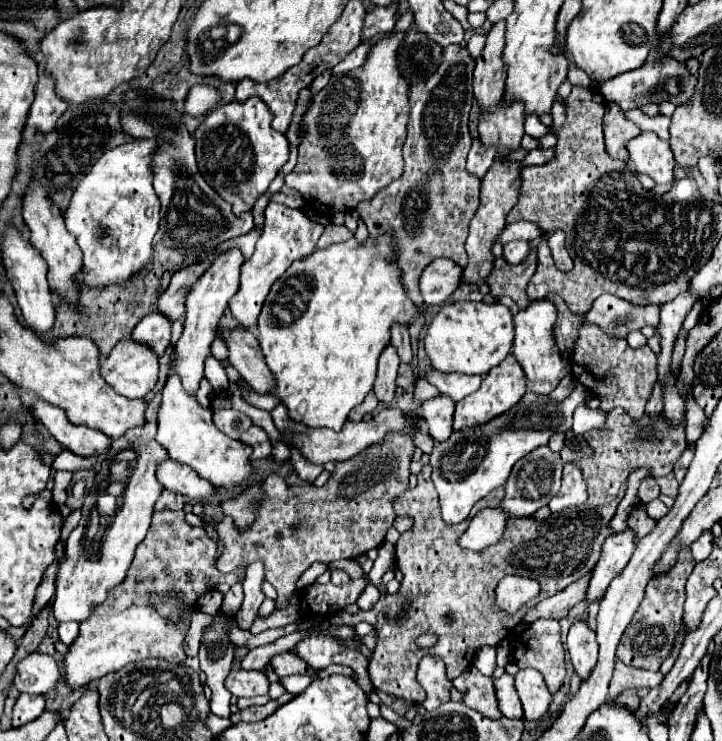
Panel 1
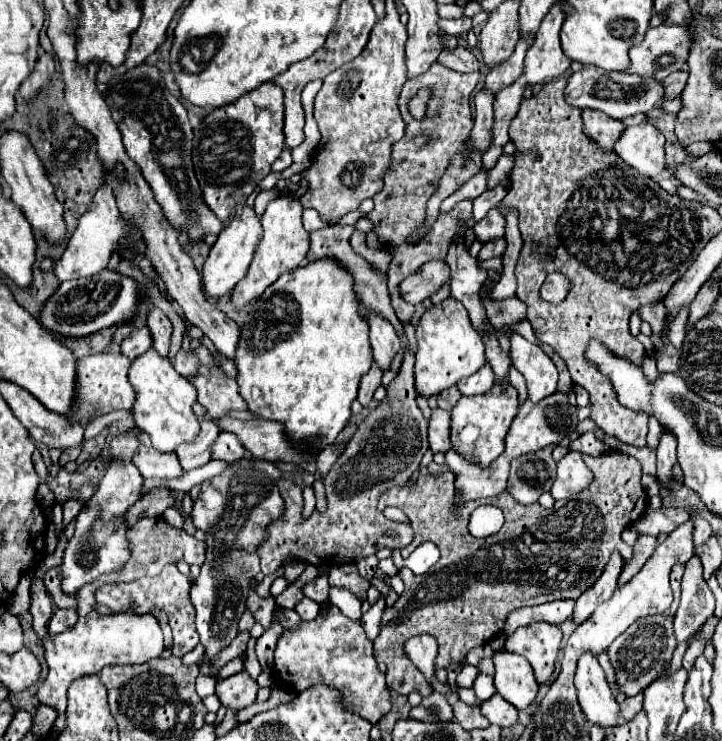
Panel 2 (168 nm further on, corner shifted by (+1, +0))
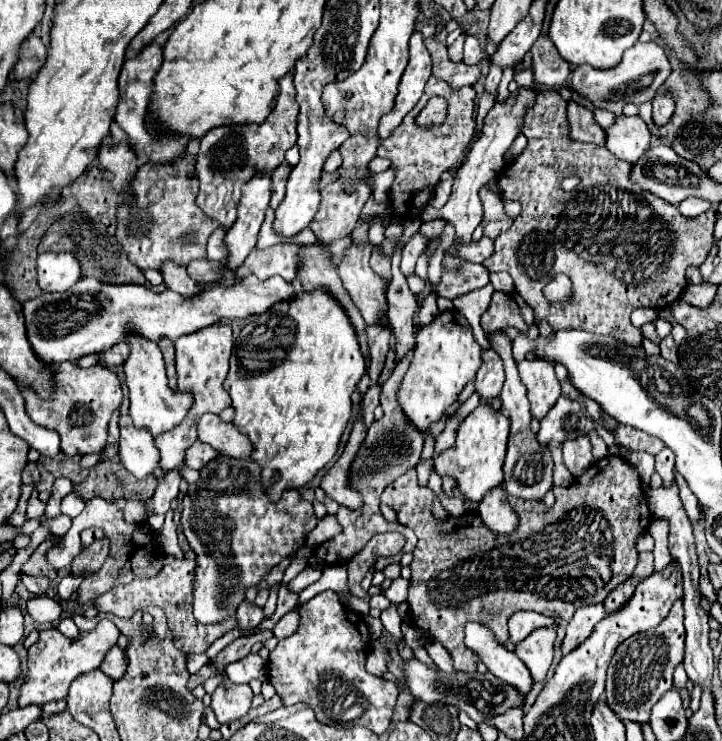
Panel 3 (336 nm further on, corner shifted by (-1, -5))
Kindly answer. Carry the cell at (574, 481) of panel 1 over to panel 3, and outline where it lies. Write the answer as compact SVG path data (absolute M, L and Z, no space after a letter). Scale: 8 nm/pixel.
M586 434L562 444L562 448L564 448L564 464L572 472L574 478L578 478L582 472L586 472L586 468L594 462L592 444Z

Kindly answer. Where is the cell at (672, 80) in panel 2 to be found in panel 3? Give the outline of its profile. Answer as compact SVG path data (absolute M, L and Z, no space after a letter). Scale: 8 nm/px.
M660 94L660 96L656 96L652 100L652 106L654 106L654 110L652 110L652 122L656 126L664 126L670 120L672 112L674 112L674 100L672 100L672 96L670 94Z

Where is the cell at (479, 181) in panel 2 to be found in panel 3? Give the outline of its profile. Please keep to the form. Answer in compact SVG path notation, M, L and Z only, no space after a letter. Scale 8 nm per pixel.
M438 218L429 222L424 222L420 227L420 234L427 237L428 239L434 239L438 237L444 226L446 221L444 219Z

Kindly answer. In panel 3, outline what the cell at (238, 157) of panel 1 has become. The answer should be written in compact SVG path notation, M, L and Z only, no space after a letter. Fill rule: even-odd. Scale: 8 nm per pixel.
M288 72L280 80L280 94L274 110L264 124L244 124L244 126L222 126L210 130L200 140L200 152L196 158L196 174L200 180L200 194L196 204L208 218L218 220L222 226L230 228L236 220L236 206L240 194L234 192L236 186L248 182L258 172L272 172L284 162L286 150L296 144L296 118L298 102L294 96L294 74ZM234 172L234 174L232 174Z

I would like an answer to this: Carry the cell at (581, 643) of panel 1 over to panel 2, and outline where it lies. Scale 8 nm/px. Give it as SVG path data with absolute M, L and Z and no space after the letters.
M586 651L578 659L578 669L576 669L576 691L578 691L578 703L586 717L592 723L598 725L616 725L618 717L618 703L612 697L612 691L608 687L608 681L604 677L602 667L598 665L596 655Z

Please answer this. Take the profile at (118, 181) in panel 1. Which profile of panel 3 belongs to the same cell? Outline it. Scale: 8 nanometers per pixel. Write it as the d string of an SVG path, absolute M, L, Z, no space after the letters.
M44 252L38 256L38 284L44 292L66 292L80 278L80 264L74 256L62 252Z

